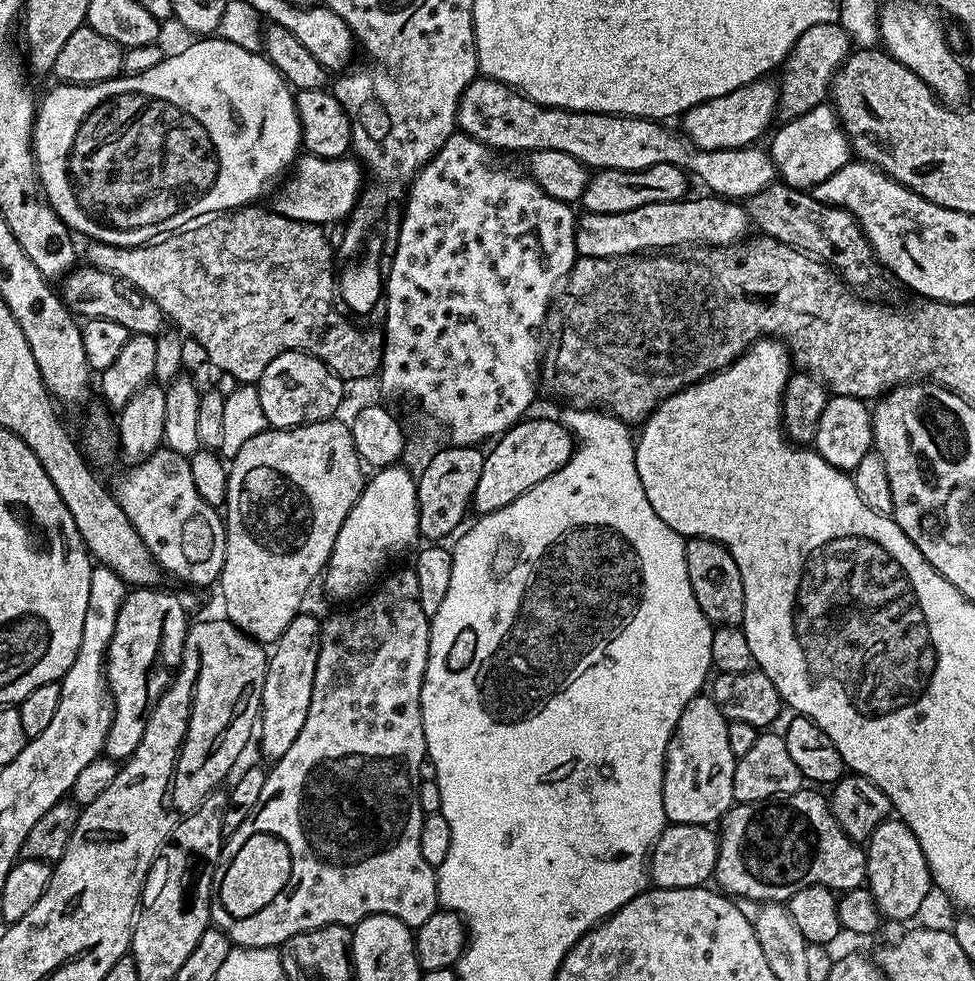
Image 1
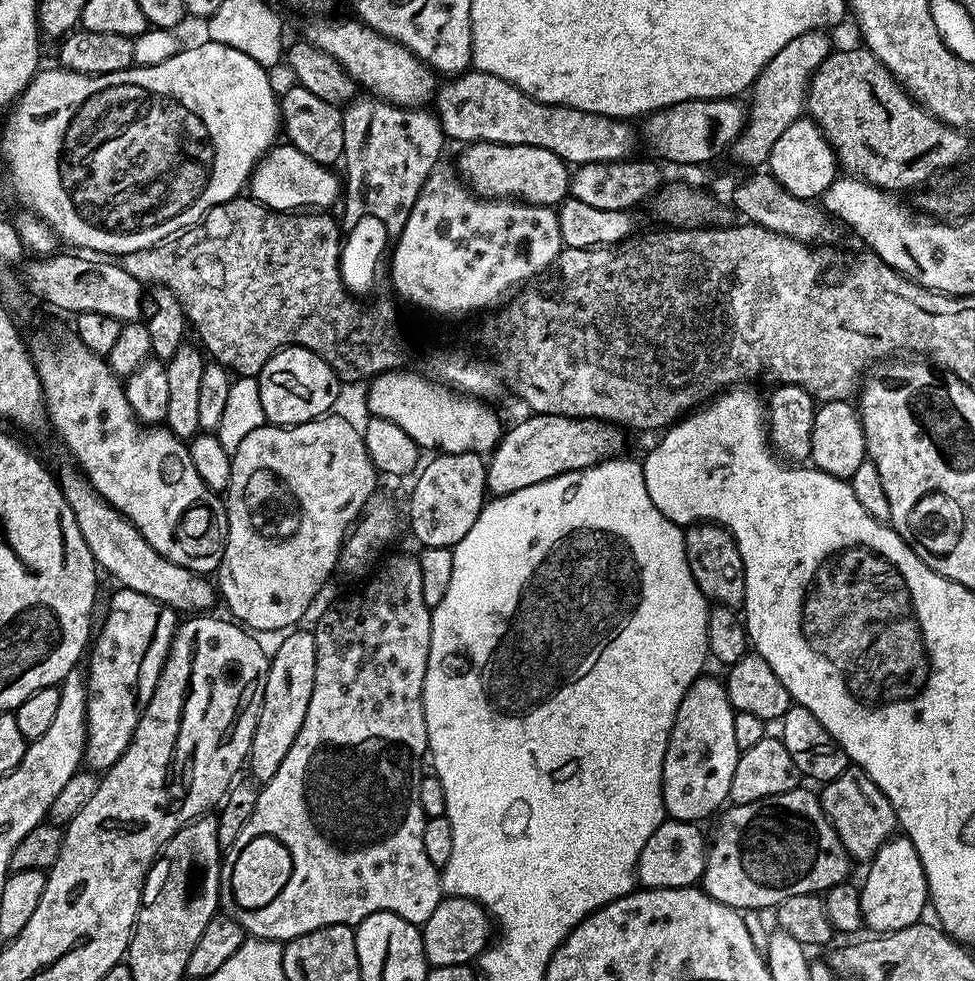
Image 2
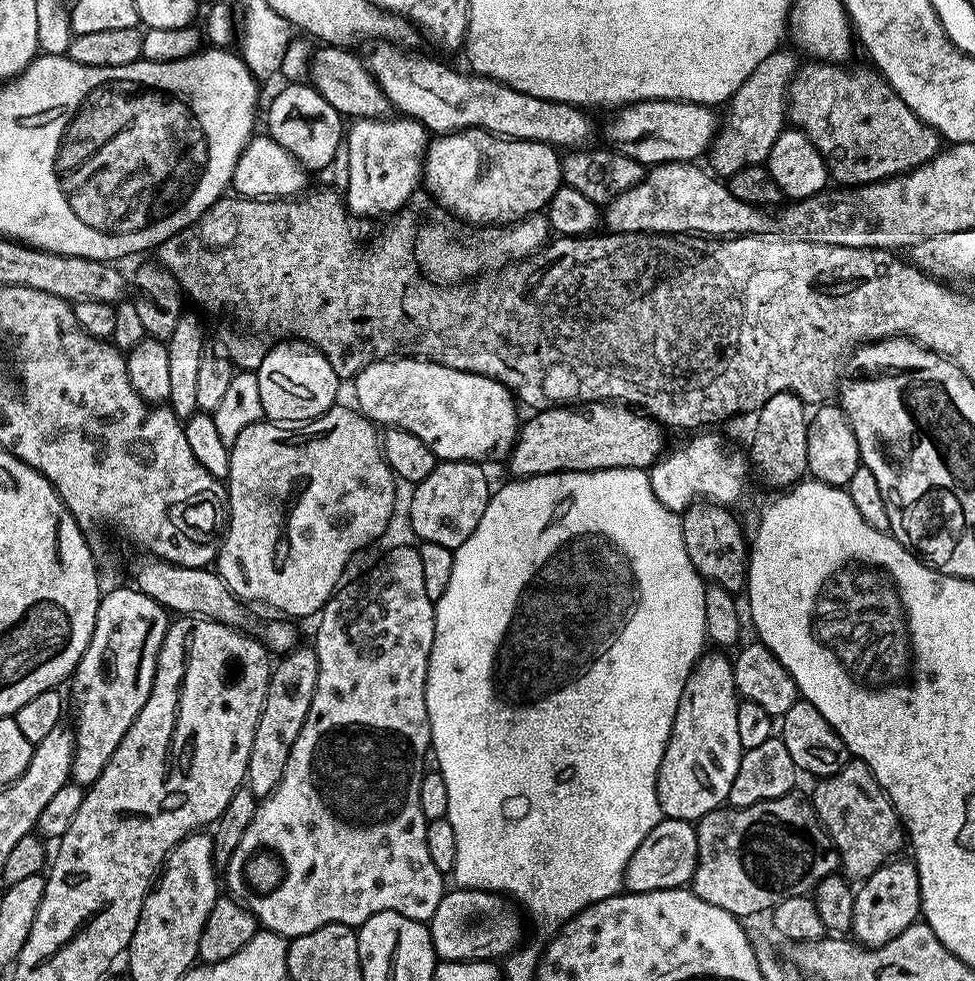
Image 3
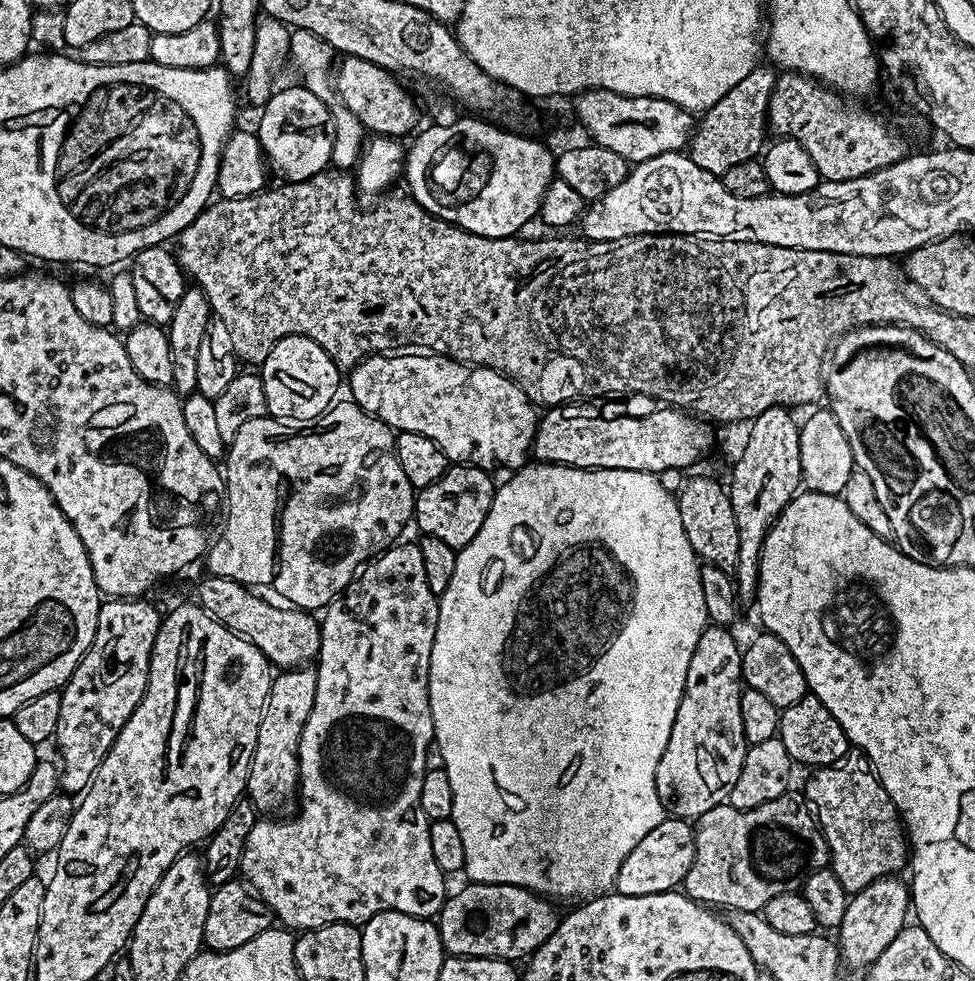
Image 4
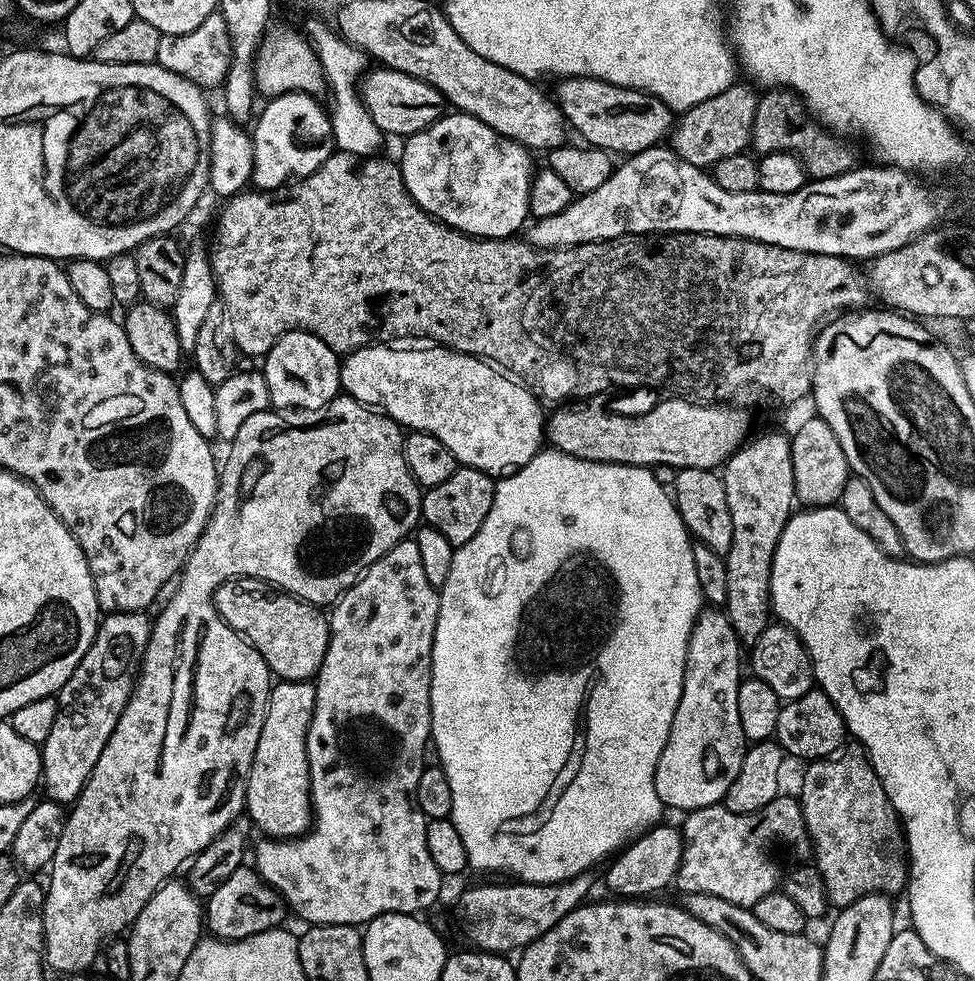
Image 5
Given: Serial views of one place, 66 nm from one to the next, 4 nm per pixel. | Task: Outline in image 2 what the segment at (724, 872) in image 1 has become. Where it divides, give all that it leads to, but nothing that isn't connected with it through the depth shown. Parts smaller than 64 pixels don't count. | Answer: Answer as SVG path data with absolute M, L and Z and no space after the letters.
M807 786L795 788L786 794L774 794L758 802L732 804L727 810L721 811L719 816L720 821L717 822L712 836L710 832L702 891L726 906L737 910L772 910L777 904L786 902L786 898L793 894L823 894L829 888L849 879L848 871L854 867L854 861L846 846L842 846L834 826L826 818L819 795L815 791L811 792Z

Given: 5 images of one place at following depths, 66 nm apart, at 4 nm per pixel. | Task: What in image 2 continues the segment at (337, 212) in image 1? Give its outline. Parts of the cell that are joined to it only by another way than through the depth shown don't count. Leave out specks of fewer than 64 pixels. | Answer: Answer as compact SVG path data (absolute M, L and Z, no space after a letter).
M287 142L277 143L260 157L252 169L252 179L246 188L251 199L265 204L274 212L295 212L301 210L328 210L332 203L342 196L342 180L332 173L333 169L326 164L314 162L314 158L306 158L302 150Z

